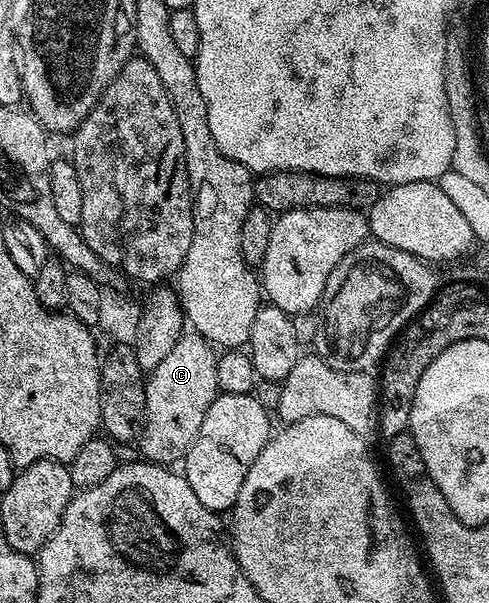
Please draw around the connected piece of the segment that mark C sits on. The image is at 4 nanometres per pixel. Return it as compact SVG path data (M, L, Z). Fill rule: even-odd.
M196 332L182 333L181 339L167 352L167 357L155 369L148 371L145 380L145 421L139 435L140 457L168 467L177 464L191 448L207 408L219 393L215 380L218 351L212 342ZM177 462L177 463L173 463Z

